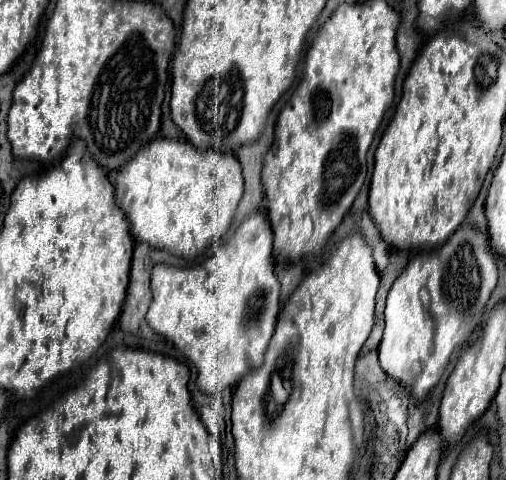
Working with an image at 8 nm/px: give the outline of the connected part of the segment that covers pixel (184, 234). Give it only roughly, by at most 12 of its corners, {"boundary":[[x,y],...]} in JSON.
{"boundary":[[154,139],[116,175],[132,235],[182,257],[226,233],[232,153]]}

